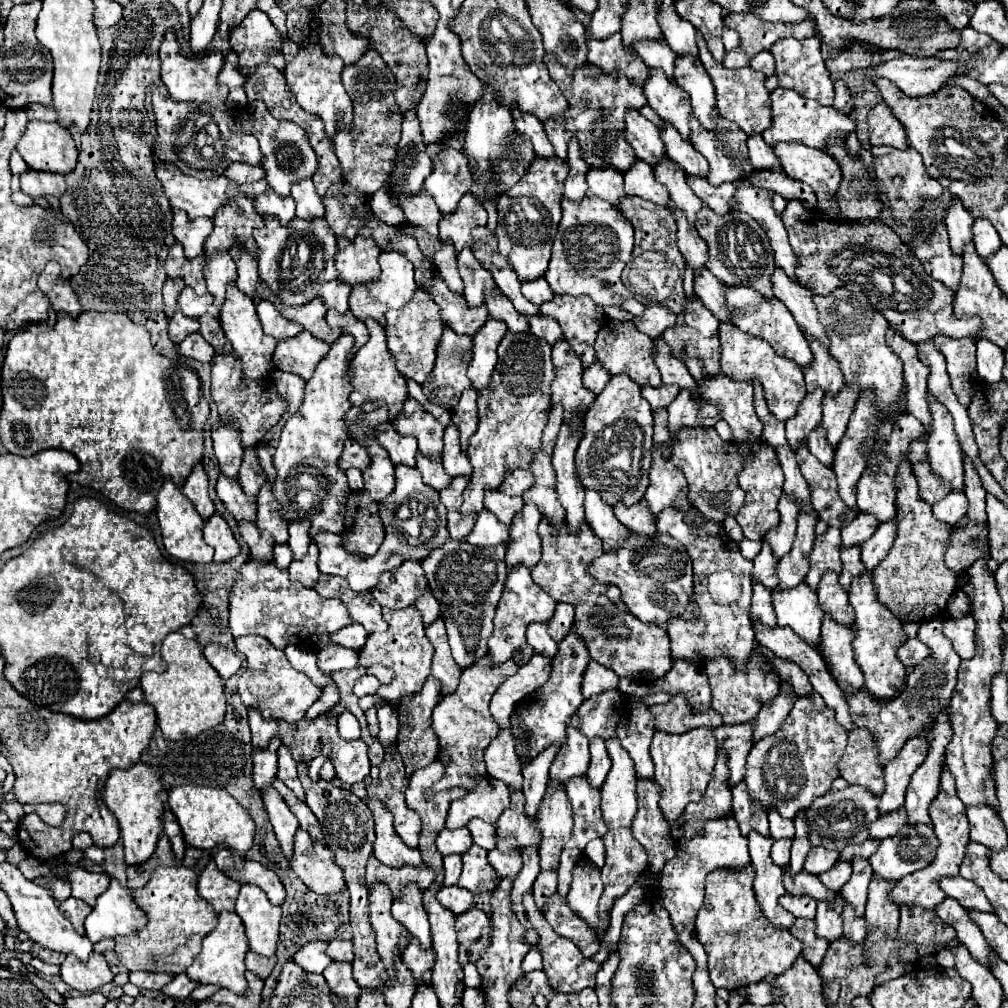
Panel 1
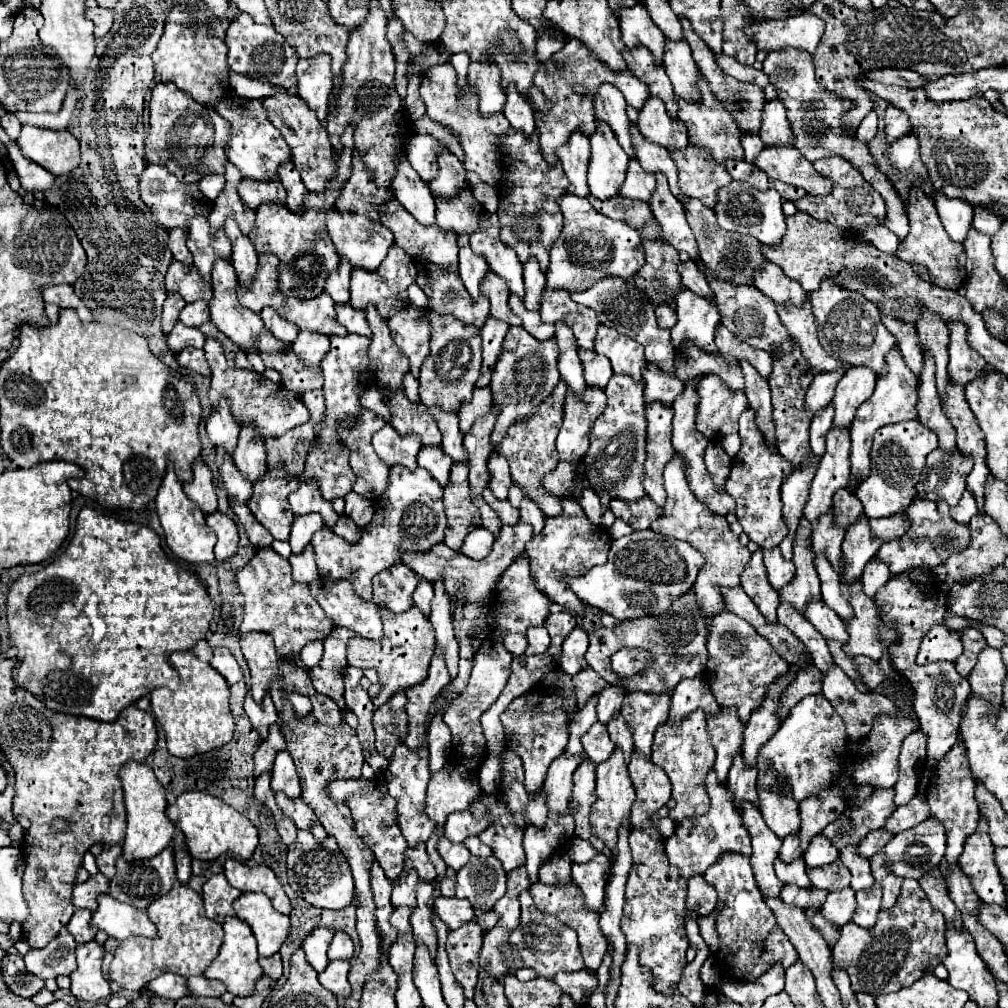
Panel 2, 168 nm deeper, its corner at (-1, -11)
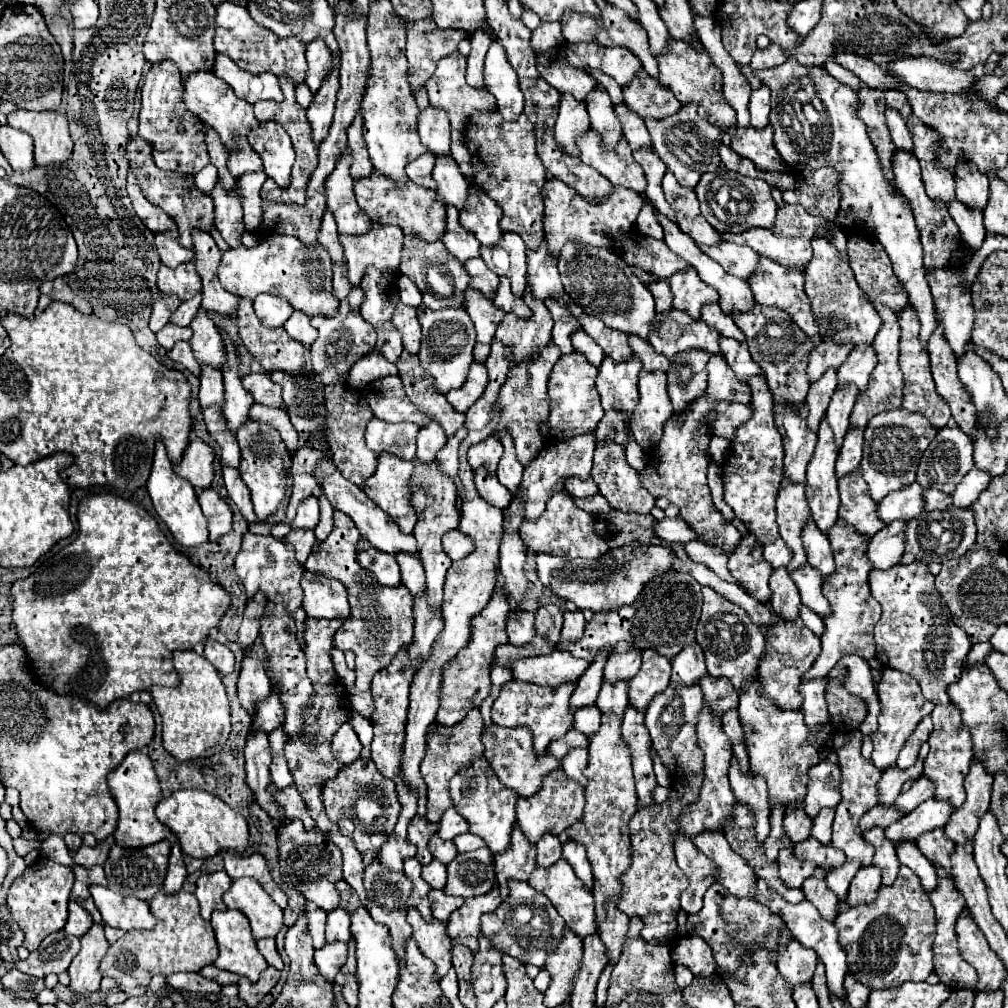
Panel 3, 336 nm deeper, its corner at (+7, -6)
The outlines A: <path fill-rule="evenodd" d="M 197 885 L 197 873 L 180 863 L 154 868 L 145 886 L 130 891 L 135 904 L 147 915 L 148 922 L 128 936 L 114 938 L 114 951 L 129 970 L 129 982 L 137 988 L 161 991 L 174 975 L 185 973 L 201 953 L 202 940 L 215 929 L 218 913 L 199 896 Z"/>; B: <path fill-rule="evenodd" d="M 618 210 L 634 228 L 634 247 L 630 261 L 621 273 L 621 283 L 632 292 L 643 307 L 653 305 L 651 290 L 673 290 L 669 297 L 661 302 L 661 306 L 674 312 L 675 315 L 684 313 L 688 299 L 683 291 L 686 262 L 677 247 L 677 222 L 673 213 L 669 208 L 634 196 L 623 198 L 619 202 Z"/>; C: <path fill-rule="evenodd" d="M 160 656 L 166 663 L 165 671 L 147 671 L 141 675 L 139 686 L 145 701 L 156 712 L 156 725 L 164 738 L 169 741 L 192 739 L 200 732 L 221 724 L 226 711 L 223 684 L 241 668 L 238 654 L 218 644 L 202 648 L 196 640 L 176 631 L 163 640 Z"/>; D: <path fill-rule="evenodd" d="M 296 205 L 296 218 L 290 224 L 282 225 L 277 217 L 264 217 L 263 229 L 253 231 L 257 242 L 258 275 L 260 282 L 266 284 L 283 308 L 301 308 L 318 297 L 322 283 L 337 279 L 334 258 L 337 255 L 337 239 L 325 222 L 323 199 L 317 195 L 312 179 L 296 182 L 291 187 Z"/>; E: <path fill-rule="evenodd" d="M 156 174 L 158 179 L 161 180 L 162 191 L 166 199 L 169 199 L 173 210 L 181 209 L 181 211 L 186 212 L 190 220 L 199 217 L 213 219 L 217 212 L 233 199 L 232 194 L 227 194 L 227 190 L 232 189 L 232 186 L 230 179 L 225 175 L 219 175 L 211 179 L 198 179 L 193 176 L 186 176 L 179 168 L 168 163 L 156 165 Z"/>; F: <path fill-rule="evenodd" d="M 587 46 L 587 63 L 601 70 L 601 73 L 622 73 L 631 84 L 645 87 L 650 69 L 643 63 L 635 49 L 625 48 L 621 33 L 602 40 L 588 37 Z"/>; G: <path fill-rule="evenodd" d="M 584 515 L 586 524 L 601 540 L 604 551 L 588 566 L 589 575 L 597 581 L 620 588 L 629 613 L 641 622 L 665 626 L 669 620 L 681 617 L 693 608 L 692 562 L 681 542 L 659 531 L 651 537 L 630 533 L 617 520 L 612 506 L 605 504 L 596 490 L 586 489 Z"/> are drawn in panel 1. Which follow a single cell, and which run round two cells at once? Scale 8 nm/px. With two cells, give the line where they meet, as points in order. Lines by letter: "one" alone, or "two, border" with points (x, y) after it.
A: two, border (130, 973), (132, 971), (150, 971), (172, 972), (174, 974)
B: one
C: two, border (202, 648), (202, 654), (206, 661), (224, 680)
D: two, border (296, 217), (303, 219), (323, 217)
E: one
F: one
G: two, border (630, 533), (614, 551), (604, 553)

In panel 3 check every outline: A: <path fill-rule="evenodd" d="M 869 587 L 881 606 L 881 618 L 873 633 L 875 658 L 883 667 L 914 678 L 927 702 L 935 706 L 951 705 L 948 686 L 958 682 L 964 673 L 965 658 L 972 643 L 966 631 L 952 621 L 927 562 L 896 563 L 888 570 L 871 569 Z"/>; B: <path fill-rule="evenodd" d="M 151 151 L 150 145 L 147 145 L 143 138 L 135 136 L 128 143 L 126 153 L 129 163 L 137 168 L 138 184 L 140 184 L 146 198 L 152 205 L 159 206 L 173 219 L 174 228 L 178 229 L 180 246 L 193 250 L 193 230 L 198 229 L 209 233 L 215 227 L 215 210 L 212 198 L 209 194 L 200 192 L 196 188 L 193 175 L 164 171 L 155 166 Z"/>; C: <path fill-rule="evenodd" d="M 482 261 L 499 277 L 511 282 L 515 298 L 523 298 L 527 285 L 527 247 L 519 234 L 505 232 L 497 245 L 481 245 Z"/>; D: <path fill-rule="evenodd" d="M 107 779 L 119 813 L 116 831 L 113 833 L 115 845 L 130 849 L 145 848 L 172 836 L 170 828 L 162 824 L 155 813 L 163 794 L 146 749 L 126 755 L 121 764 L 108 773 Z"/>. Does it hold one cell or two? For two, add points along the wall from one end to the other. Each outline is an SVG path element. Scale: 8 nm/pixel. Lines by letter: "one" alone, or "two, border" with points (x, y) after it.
A: one
B: one
C: one
D: one

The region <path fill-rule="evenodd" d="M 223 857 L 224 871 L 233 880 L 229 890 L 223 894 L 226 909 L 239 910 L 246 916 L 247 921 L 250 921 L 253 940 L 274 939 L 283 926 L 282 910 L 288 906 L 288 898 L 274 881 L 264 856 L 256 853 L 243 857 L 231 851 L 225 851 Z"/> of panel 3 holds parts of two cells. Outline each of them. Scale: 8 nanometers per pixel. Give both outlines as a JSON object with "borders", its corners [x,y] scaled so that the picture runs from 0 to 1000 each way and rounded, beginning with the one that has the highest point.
{"borders":[[[[223,844],[221,850],[222,864],[226,866],[226,869],[231,874],[240,870],[248,870],[251,873],[255,873],[279,902],[286,899],[285,888],[272,874],[262,849],[254,846],[241,850],[229,844]]],[[[240,870],[230,875],[221,887],[224,902],[240,905],[248,914],[250,932],[271,931],[281,919],[281,905],[255,873]]]]}

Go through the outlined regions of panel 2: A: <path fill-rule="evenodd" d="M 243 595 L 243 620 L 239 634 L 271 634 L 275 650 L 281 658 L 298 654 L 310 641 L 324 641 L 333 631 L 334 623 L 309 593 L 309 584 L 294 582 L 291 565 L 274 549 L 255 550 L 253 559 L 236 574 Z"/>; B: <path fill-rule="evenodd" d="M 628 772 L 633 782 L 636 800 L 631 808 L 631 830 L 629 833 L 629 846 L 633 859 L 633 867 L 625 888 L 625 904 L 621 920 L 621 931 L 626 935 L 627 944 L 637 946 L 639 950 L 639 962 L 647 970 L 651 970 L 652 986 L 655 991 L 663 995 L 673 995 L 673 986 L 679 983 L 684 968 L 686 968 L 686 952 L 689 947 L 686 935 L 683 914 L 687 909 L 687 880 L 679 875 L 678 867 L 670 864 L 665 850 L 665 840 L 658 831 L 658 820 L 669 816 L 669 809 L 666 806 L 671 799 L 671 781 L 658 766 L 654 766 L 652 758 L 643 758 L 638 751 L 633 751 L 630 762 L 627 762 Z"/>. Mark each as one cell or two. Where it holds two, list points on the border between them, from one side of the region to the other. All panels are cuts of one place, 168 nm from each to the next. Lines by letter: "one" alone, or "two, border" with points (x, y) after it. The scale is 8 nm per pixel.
A: one
B: two, border (665, 806), (658, 808), (639, 826), (631, 828)

